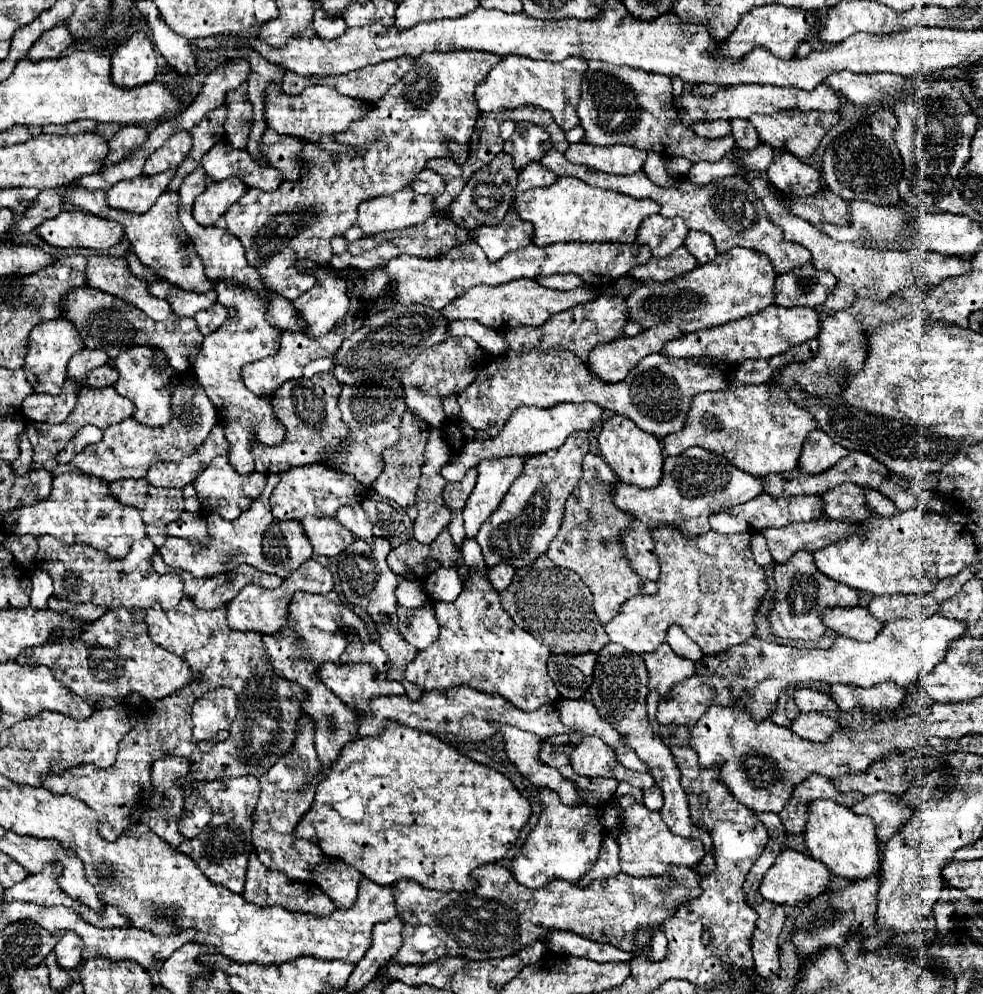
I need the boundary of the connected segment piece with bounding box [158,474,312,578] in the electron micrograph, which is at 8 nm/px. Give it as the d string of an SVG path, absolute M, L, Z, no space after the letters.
M268 474L268 482L266 482L266 488L262 490L262 494L236 520L228 522L228 520L220 518L220 514L210 514L208 516L210 542L204 548L198 544L190 544L182 538L166 536L164 546L158 550L162 560L168 566L190 572L196 578L224 574L224 572L234 570L238 564L250 564L266 574L276 574L280 578L288 578L300 564L304 564L306 560L312 558L312 546L308 546L308 540L298 522L280 522L280 520L272 518L268 498L270 498L270 492L276 488L278 480L280 480L278 474Z

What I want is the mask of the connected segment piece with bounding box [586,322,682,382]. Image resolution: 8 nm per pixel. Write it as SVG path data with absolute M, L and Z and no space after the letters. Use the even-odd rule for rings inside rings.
M664 322L660 326L654 326L654 328L648 328L644 332L640 332L638 336L634 338L618 338L616 342L608 342L604 346L596 346L590 354L588 354L588 370L592 370L592 374L596 374L596 378L600 378L602 382L620 382L624 376L628 376L628 372L648 354L654 354L654 352L660 352L662 346L668 342L668 340L674 340L674 338L680 338L682 332L678 330L678 326L674 326L672 322Z

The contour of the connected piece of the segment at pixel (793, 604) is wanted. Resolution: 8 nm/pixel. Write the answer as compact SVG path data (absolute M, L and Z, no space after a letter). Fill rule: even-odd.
M796 552L790 562L774 564L774 584L776 590L772 594L772 604L768 610L768 620L772 632L780 638L802 638L816 640L826 634L826 626L822 622L822 612L826 608L852 608L858 604L858 590L844 586L824 574L820 574L814 566L810 552Z

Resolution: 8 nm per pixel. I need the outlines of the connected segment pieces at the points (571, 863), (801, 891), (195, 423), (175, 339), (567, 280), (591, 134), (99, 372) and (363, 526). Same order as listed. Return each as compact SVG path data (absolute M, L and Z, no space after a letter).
M542 788L542 814L538 826L528 836L520 854L512 862L514 878L530 888L542 888L550 878L578 882L596 862L602 844L602 826L596 818L594 806L566 806L556 792Z
M782 848L776 862L770 866L770 870L766 872L766 876L760 882L760 894L766 900L778 902L778 904L800 904L800 902L808 902L810 898L824 894L828 880L830 880L830 872L822 862L818 862L812 856L806 856L798 850Z
M182 376L176 392L172 394L172 422L168 426L154 430L142 426L134 418L126 418L120 424L108 426L102 440L98 444L86 446L82 452L76 454L76 458L72 458L70 464L86 474L96 474L106 482L114 482L120 478L142 478L154 462L180 460L192 454L192 450L196 450L196 446L206 440L214 424L218 424L216 408L206 396L204 388L200 384L190 384L186 376Z
M90 286L72 288L62 298L62 304L64 308L60 312L60 318L76 326L84 346L104 350L110 356L110 360L118 358L120 352L130 346L158 346L170 358L170 366L176 372L184 372L192 368L192 362L196 360L196 354L204 340L194 318L180 318L178 314L170 314L164 322L152 322L152 318L148 318L136 306L124 302L122 298L106 294L102 290L90 288Z
M554 274L554 276L540 276L536 278L542 286L548 286L552 290L572 290L582 284L580 276L576 274Z
M588 62L582 78L578 118L586 136L582 142L596 146L628 144L640 150L654 150L662 156L684 156L692 162L718 162L734 148L734 138L702 138L682 126L672 108L672 82L662 74L648 74L630 66L612 66L608 62Z
M110 364L88 372L86 386L98 388L98 386L114 386L114 384L116 384L116 368L112 368Z
M342 506L334 518L338 518L338 522L348 528L356 538L362 538L366 542L372 542L374 534L372 534L372 522L368 520L368 516L364 514L364 510L360 506Z

